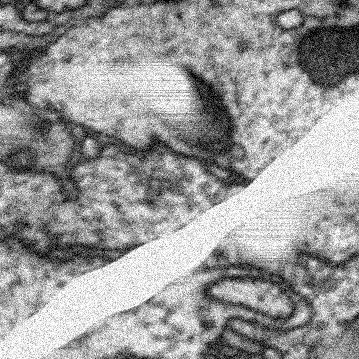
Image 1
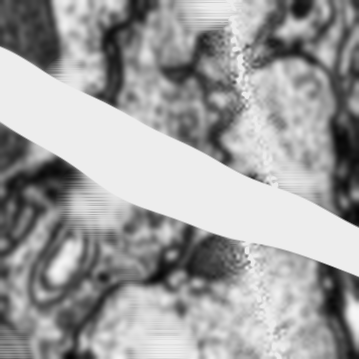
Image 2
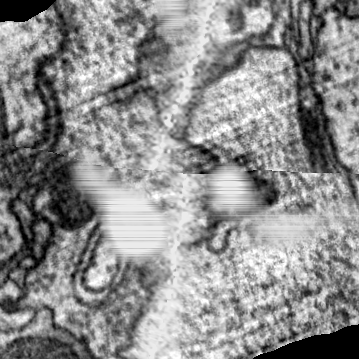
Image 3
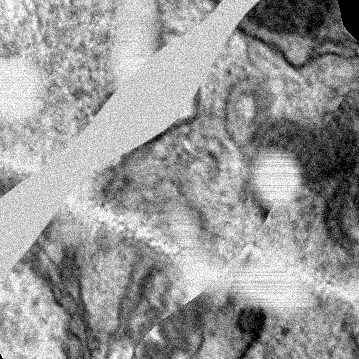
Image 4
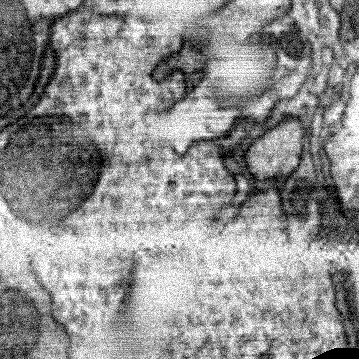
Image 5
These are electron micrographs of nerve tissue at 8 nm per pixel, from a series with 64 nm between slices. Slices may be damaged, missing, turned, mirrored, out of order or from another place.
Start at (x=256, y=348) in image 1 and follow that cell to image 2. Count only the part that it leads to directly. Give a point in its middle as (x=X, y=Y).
(x=25, y=218)

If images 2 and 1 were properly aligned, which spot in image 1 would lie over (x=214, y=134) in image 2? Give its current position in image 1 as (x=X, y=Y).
(x=131, y=147)

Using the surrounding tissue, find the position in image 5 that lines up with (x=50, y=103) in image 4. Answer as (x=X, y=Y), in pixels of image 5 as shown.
(x=247, y=290)

